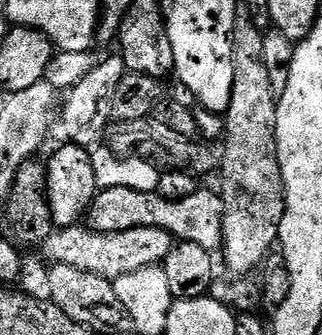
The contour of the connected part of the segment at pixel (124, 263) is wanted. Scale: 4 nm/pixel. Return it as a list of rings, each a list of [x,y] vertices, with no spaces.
[[[86,226],[61,228],[53,231],[50,238],[46,238],[42,245],[44,256],[49,265],[65,264],[72,266],[74,270],[85,271],[86,274],[98,274],[102,278],[115,281],[126,274],[134,274],[134,270],[154,268],[163,265],[166,254],[170,254],[174,243],[174,237],[161,228],[135,228],[134,230],[122,230],[121,232],[94,232]]]

